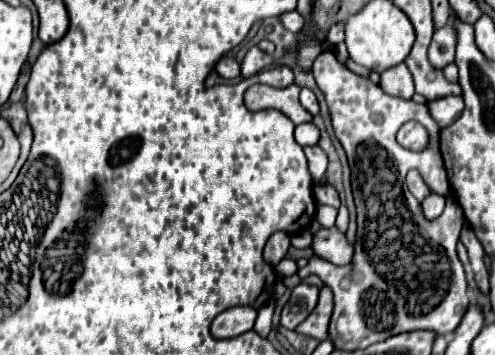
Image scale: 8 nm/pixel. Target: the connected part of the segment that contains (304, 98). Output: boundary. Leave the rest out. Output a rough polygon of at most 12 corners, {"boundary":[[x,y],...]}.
{"boundary":[[308,87],[300,91],[300,103],[312,115],[320,113],[316,95]]}

